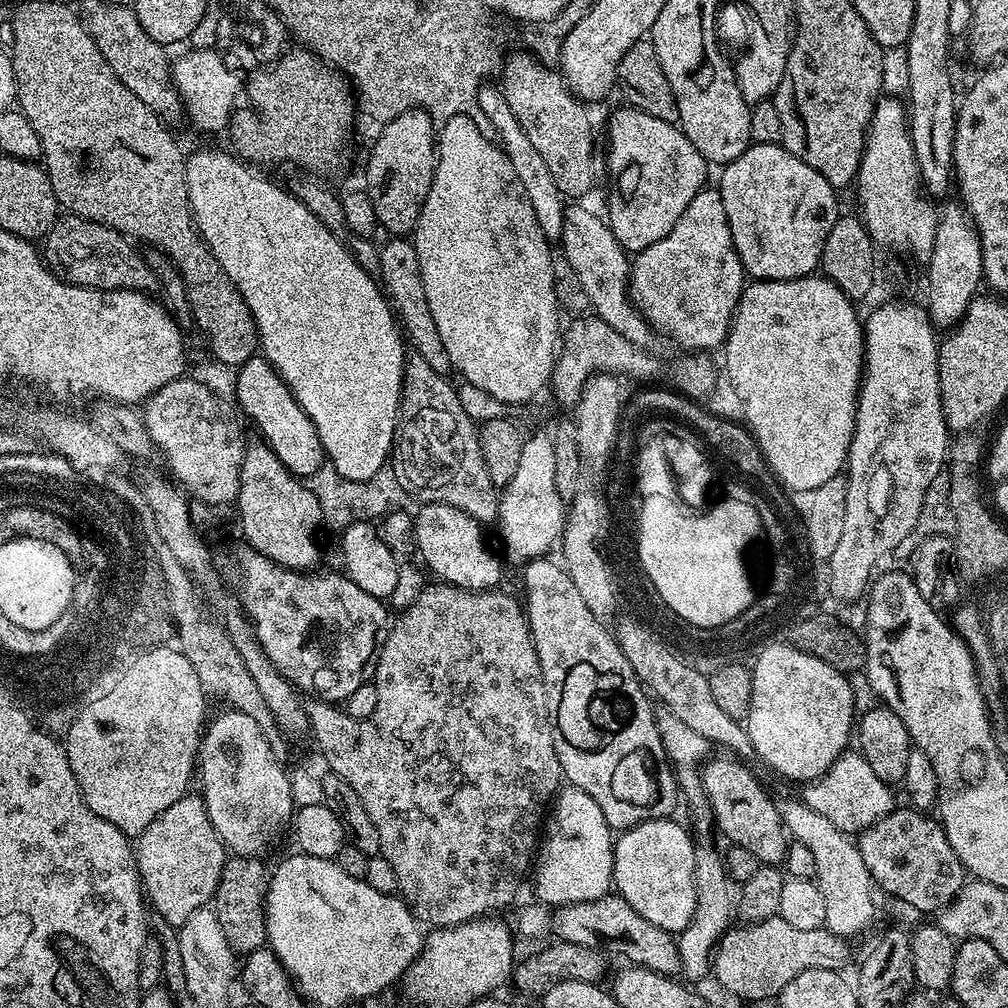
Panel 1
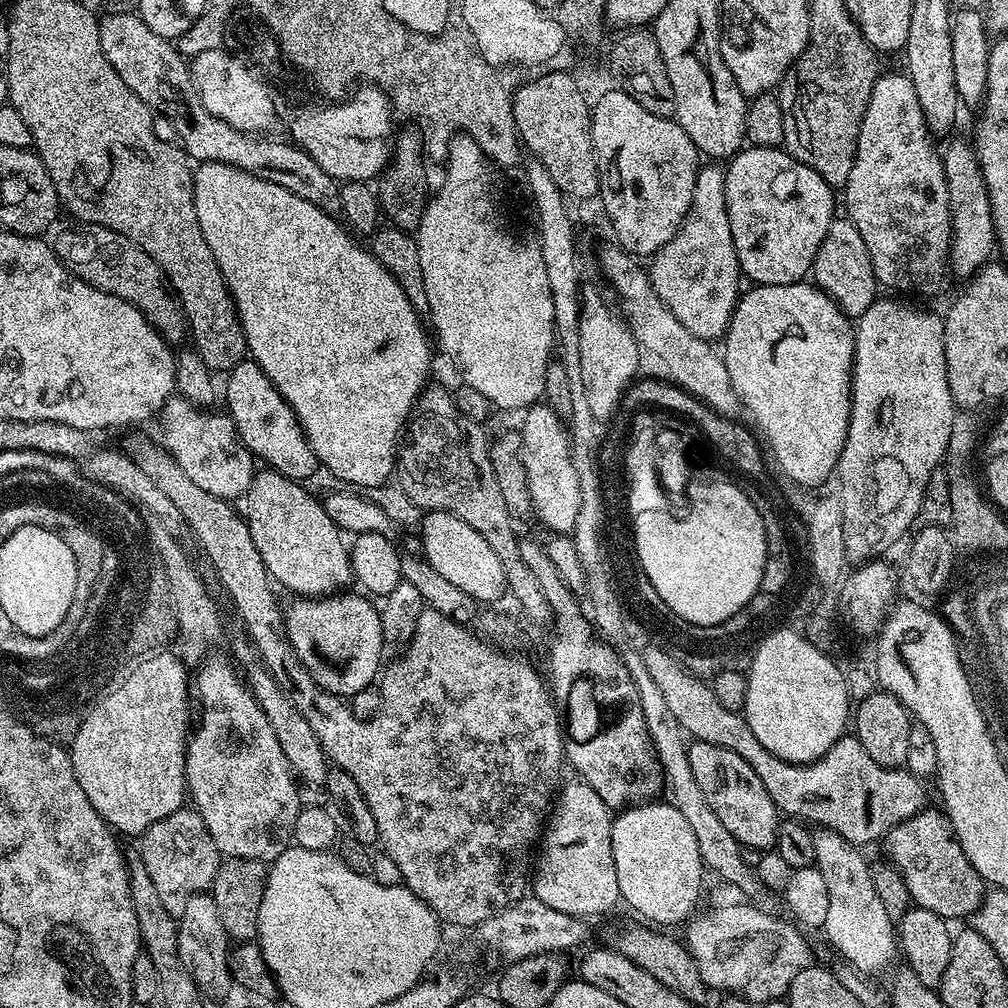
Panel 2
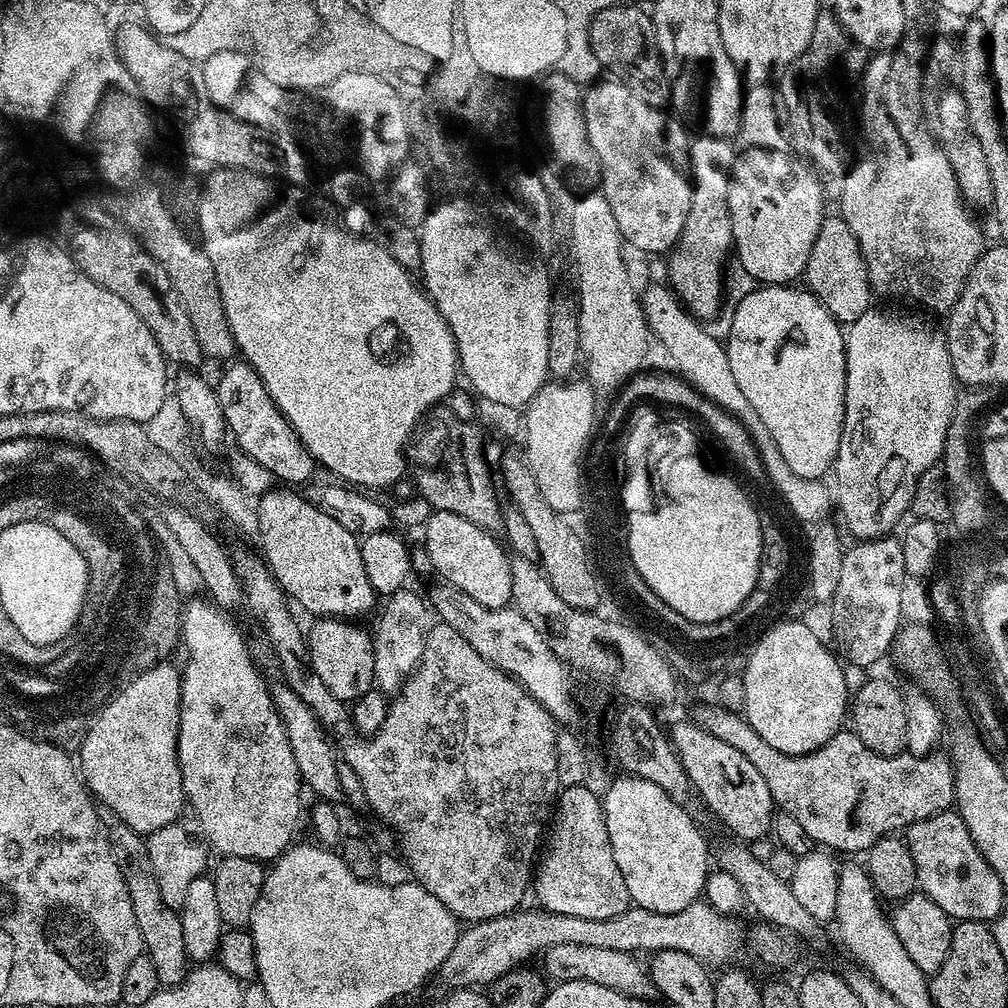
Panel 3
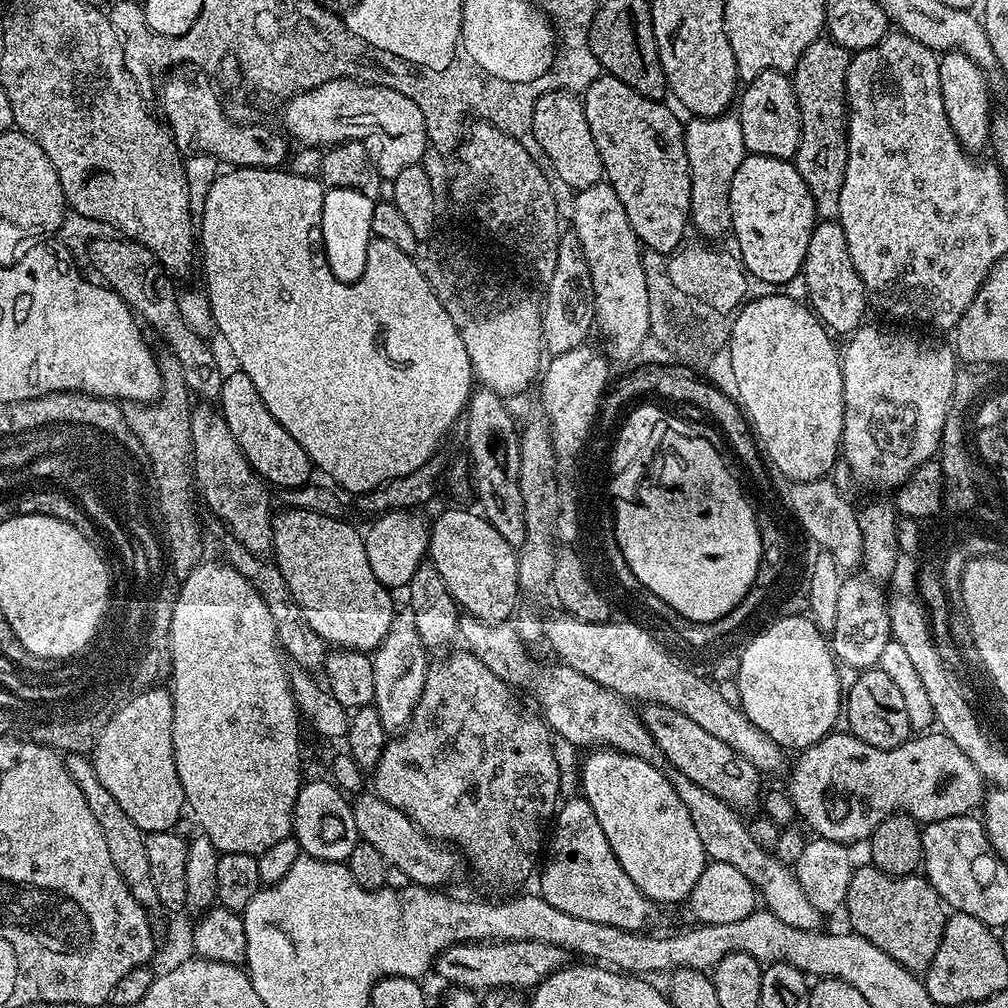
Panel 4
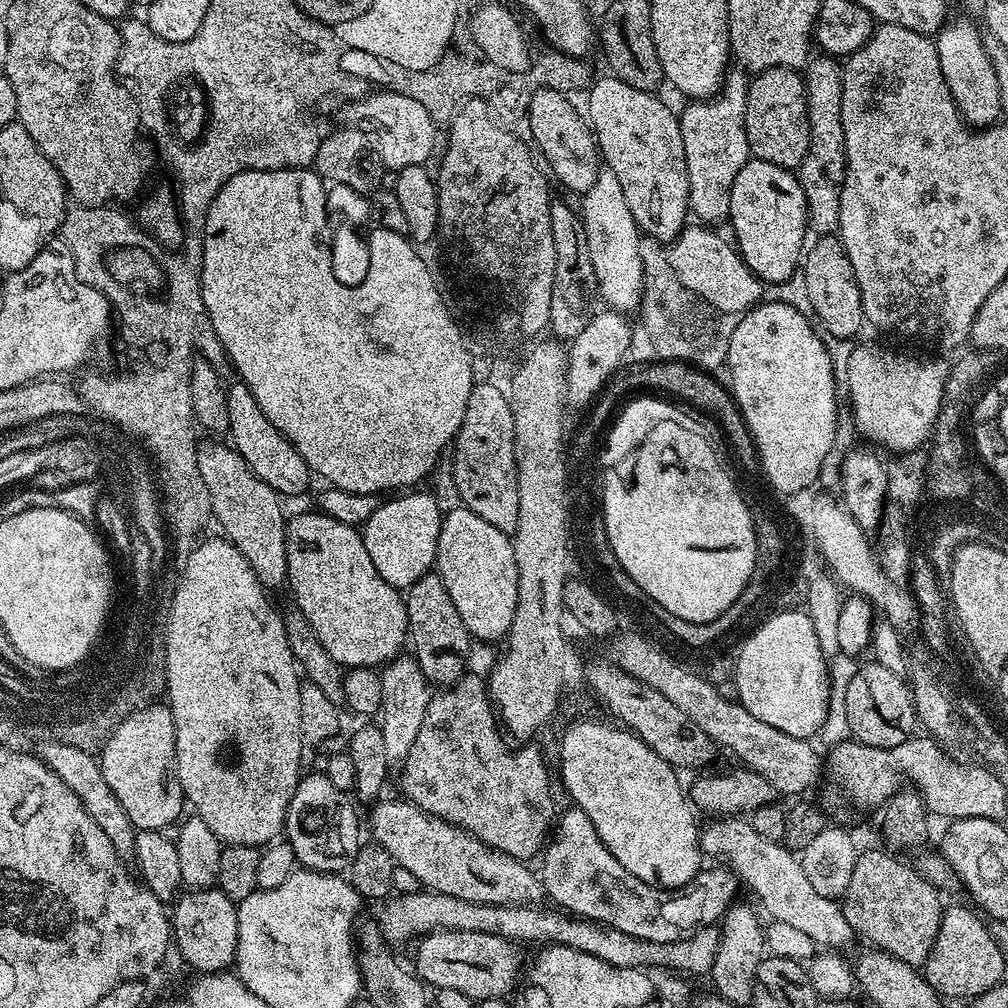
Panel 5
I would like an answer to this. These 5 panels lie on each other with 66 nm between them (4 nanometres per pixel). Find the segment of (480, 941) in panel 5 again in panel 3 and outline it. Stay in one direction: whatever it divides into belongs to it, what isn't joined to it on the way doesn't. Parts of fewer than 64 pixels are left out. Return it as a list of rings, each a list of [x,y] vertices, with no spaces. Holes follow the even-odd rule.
[[[566,942],[562,946],[550,946],[542,953],[544,961],[538,964],[539,971],[549,981],[565,984],[571,980],[581,980],[591,984],[610,986],[627,996],[648,998],[653,995],[654,985],[652,977],[639,964],[637,957],[631,952],[622,950],[605,950],[602,946],[574,946],[574,942]]]

